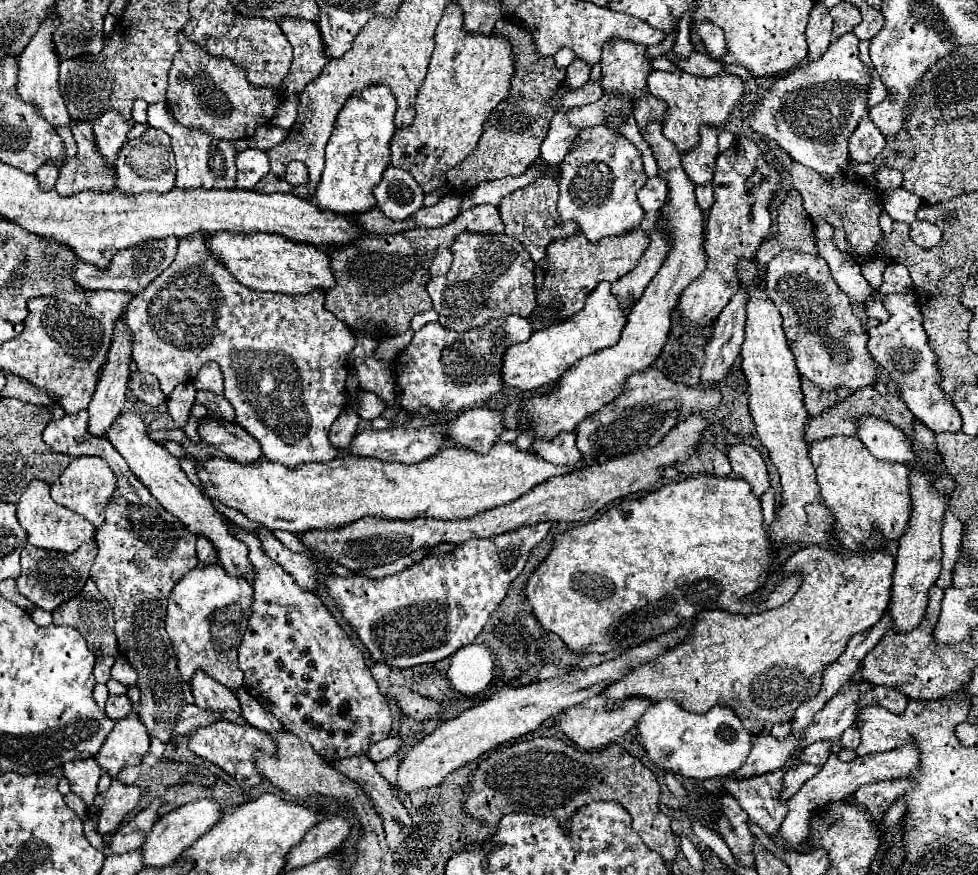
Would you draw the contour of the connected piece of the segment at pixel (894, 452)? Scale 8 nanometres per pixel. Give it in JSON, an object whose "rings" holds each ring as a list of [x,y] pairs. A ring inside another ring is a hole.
{"rings":[[[860,416],[856,436],[870,450],[870,454],[880,460],[900,464],[912,464],[912,460],[916,460],[916,454],[912,454],[912,446],[908,444],[904,432],[882,418]]]}

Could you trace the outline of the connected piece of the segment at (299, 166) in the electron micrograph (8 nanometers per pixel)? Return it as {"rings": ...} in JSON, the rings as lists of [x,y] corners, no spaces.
{"rings":[[[290,162],[284,178],[286,178],[286,182],[290,186],[306,186],[310,182],[310,178],[308,178],[308,166],[304,166],[302,162]]]}

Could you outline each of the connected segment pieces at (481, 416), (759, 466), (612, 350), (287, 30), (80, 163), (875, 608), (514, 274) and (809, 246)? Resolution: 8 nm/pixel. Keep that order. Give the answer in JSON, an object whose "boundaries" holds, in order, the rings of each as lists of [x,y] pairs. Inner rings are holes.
{"boundaries":[[[[472,408],[460,412],[452,418],[444,418],[446,438],[478,454],[486,454],[494,440],[506,430],[502,426],[502,412],[492,412],[488,408]]],[[[746,444],[730,446],[728,458],[730,458],[734,474],[740,476],[742,480],[750,482],[752,492],[756,496],[762,496],[770,488],[766,464],[764,464],[764,460],[762,460],[762,456],[760,456],[760,452],[756,448],[746,446]]],[[[650,122],[642,132],[644,142],[654,152],[656,164],[658,164],[658,178],[662,178],[668,186],[668,198],[666,204],[660,210],[660,224],[658,230],[668,234],[668,242],[672,244],[660,270],[648,284],[644,298],[636,302],[636,306],[630,310],[628,322],[622,330],[622,338],[616,346],[610,346],[608,350],[600,350],[600,354],[590,354],[588,358],[582,358],[560,382],[552,388],[548,396],[530,396],[522,404],[522,412],[528,414],[528,430],[534,438],[556,438],[560,432],[570,432],[576,428],[578,422],[582,422],[588,414],[594,414],[604,404],[612,402],[626,382],[626,378],[634,372],[642,372],[654,364],[658,358],[662,346],[666,344],[668,332],[670,332],[670,316],[672,310],[678,304],[680,294],[686,286],[690,286],[698,274],[704,272],[706,266],[706,254],[704,254],[704,214],[700,206],[696,204],[694,196],[694,184],[686,176],[680,154],[674,146],[674,142],[666,140],[662,136],[662,126]]],[[[280,18],[278,26],[282,28],[294,50],[290,74],[280,84],[282,94],[288,96],[302,92],[304,86],[322,72],[322,68],[328,64],[328,58],[324,56],[324,44],[316,22],[300,18]]],[[[70,122],[72,134],[78,144],[78,156],[66,158],[56,190],[62,196],[72,196],[84,190],[110,192],[116,188],[114,166],[108,166],[100,154],[96,154],[96,140],[90,122]]],[[[874,530],[874,536],[864,544],[862,552],[840,554],[822,546],[798,550],[780,568],[784,576],[790,572],[800,572],[804,576],[802,586],[786,604],[764,610],[762,614],[730,614],[724,610],[700,612],[684,642],[664,654],[658,654],[656,660],[630,670],[624,680],[612,682],[604,688],[602,694],[606,694],[606,710],[616,710],[624,700],[628,700],[628,696],[642,696],[650,702],[676,700],[688,712],[708,712],[718,704],[732,708],[750,734],[770,734],[774,724],[790,722],[796,708],[816,696],[824,668],[840,658],[848,638],[868,630],[882,618],[890,602],[894,564],[894,554],[878,530]]],[[[458,234],[452,242],[452,268],[448,274],[432,278],[426,286],[440,324],[464,332],[492,318],[518,314],[528,318],[538,306],[534,288],[534,262],[526,248],[506,234]]],[[[790,188],[786,198],[778,206],[776,232],[770,234],[756,252],[760,266],[766,266],[782,250],[798,250],[812,256],[820,256],[816,248],[816,238],[812,234],[814,222],[802,206],[802,196],[798,190]]]]}

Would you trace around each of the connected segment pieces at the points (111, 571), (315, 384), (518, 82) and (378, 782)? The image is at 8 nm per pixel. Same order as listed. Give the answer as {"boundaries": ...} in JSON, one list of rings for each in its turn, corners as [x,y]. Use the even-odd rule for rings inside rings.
{"boundaries":[[[[86,410],[64,416],[62,420],[52,420],[44,428],[42,436],[52,452],[68,454],[72,458],[104,458],[118,478],[116,492],[104,508],[104,526],[100,526],[100,530],[94,534],[98,556],[92,564],[90,578],[112,604],[116,620],[114,632],[118,638],[120,654],[138,672],[138,688],[142,692],[138,712],[140,722],[146,724],[150,734],[166,744],[182,708],[194,700],[190,686],[180,680],[176,654],[164,630],[164,610],[168,606],[168,596],[174,584],[198,566],[196,536],[192,536],[176,516],[166,512],[160,502],[156,502],[150,490],[132,474],[124,458],[106,438],[88,434]]],[[[196,232],[196,234],[188,236],[188,238],[182,238],[180,246],[178,246],[178,254],[176,254],[174,262],[170,264],[170,268],[164,270],[156,278],[156,282],[152,282],[142,294],[136,294],[134,300],[126,308],[124,322],[128,324],[128,328],[132,332],[132,358],[134,358],[136,366],[138,366],[138,370],[156,376],[164,396],[170,396],[172,390],[178,384],[192,382],[196,378],[198,370],[202,368],[202,364],[214,360],[214,362],[220,364],[220,368],[224,372],[224,396],[234,406],[234,412],[236,412],[234,424],[242,426],[250,436],[254,436],[258,440],[258,444],[262,448],[262,454],[268,460],[284,464],[288,468],[294,468],[294,466],[304,464],[304,462],[330,462],[330,460],[334,460],[338,452],[328,440],[328,430],[330,430],[332,422],[340,416],[342,408],[348,404],[344,382],[346,382],[346,374],[348,374],[348,354],[350,354],[350,350],[356,344],[354,336],[350,334],[350,330],[348,330],[348,326],[344,322],[340,322],[332,312],[328,312],[324,308],[324,290],[314,290],[314,298],[310,294],[288,296],[288,294],[268,294],[268,292],[248,290],[240,282],[236,282],[236,278],[228,270],[224,270],[224,266],[220,262],[216,262],[216,258],[206,250],[202,236],[204,236],[204,232]]],[[[500,20],[494,26],[494,34],[496,32],[504,34],[514,46],[516,72],[512,78],[510,96],[502,100],[486,118],[484,132],[478,140],[476,150],[446,174],[446,182],[460,196],[472,190],[480,182],[490,182],[506,176],[520,176],[540,156],[540,144],[546,138],[550,120],[554,116],[554,110],[550,110],[546,102],[554,94],[556,86],[562,84],[566,74],[562,68],[556,68],[554,58],[536,58],[532,36],[526,34],[528,30],[520,30],[516,24],[510,24],[508,20]]],[[[366,754],[344,760],[330,760],[330,764],[362,786],[364,794],[374,802],[372,806],[382,818],[404,826],[412,826],[412,818],[408,810],[402,806],[398,798],[394,798],[394,790],[390,782],[378,774],[374,762]]]]}

